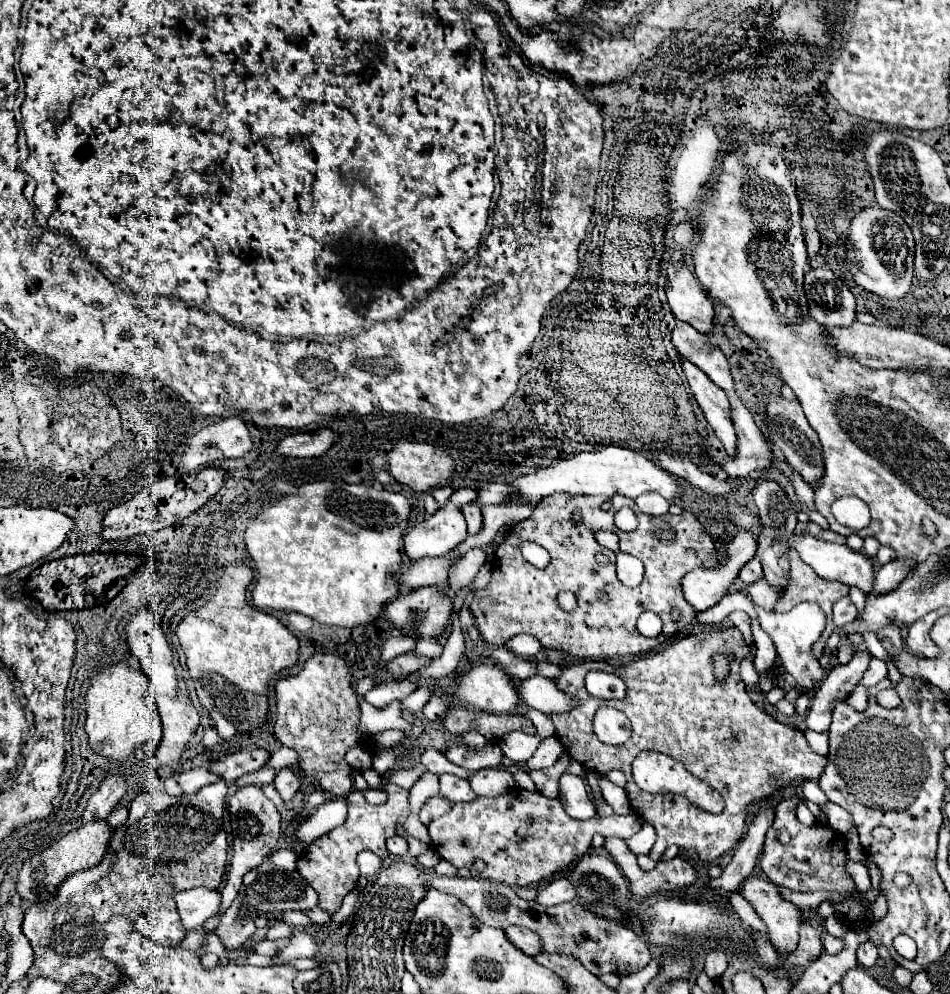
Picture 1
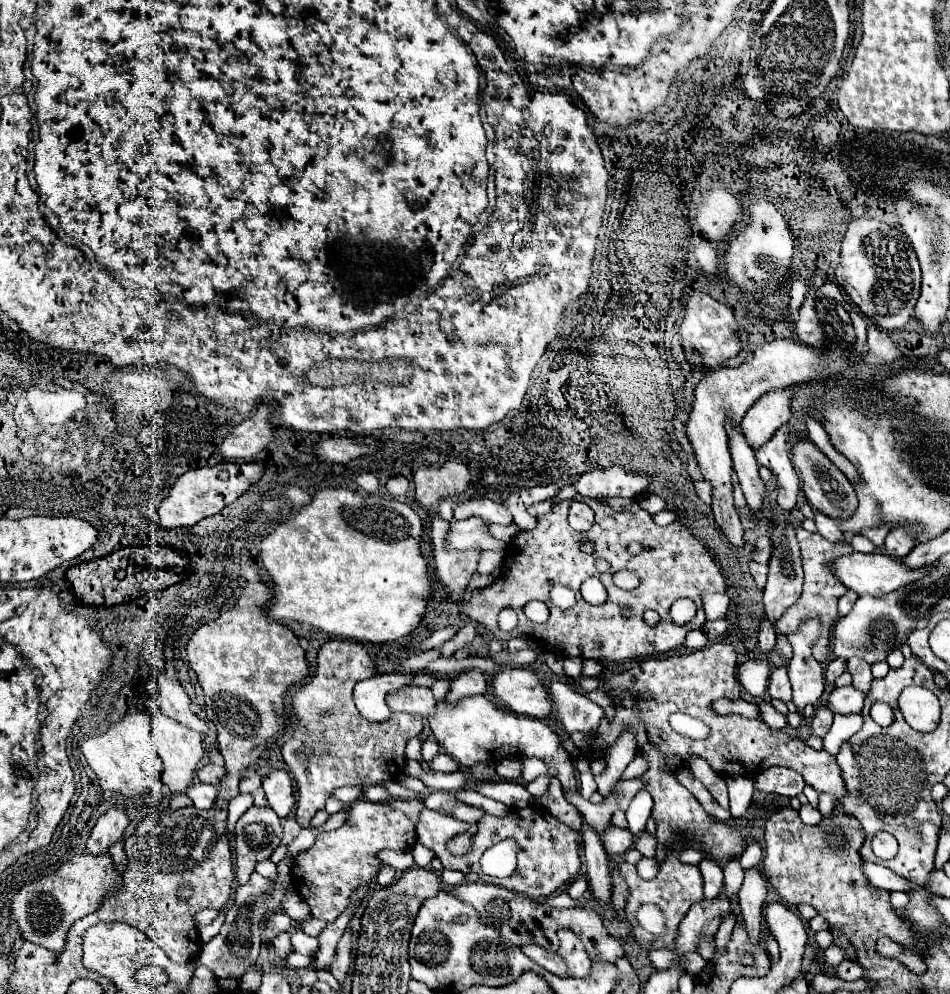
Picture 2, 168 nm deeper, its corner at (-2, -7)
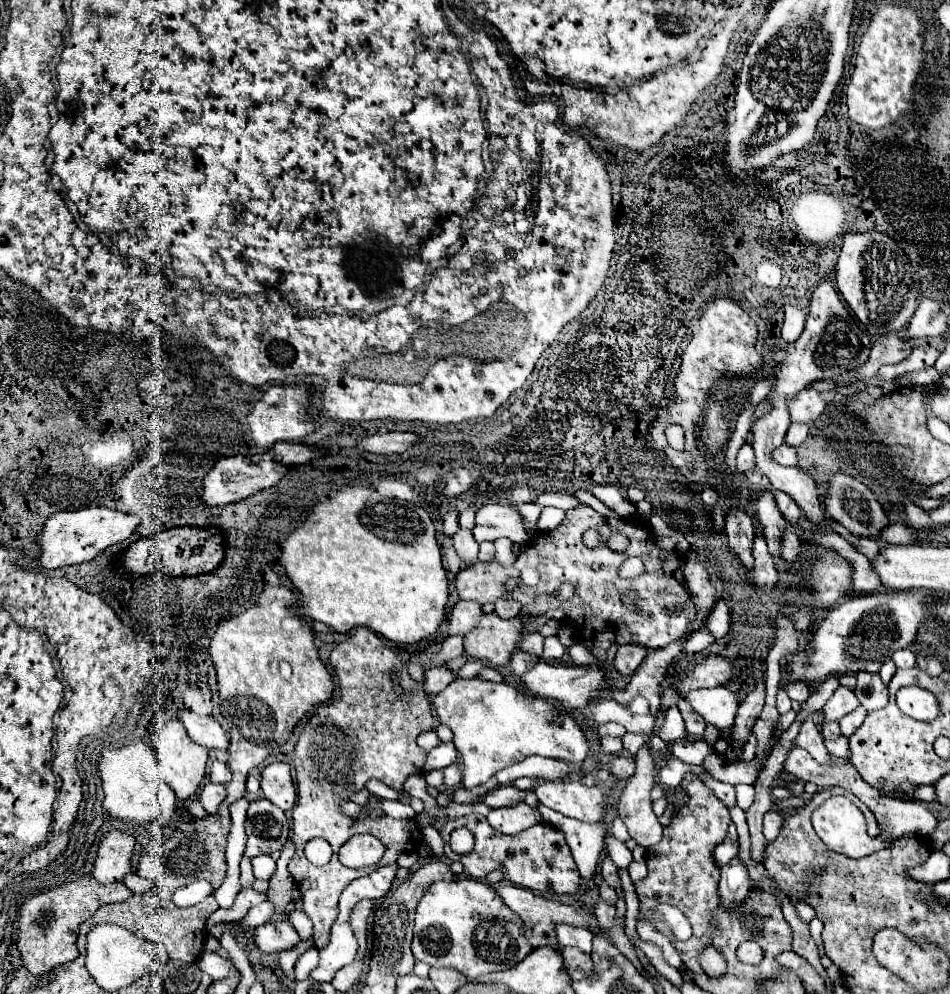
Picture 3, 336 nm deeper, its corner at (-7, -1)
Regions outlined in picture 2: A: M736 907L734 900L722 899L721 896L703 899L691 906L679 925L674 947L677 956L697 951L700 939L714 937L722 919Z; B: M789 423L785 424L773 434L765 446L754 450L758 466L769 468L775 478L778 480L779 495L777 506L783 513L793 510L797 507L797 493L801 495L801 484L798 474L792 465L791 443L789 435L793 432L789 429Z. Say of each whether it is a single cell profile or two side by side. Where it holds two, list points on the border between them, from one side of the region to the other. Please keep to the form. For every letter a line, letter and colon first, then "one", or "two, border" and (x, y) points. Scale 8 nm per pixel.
A: one
B: one

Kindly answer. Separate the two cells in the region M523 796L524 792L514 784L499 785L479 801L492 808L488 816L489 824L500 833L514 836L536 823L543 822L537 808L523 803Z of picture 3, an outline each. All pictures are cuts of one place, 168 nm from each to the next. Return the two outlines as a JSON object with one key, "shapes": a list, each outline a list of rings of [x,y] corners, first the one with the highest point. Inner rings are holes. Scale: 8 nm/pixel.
{"shapes":[[[[514,784],[499,785],[499,787],[491,789],[491,791],[479,799],[479,801],[491,808],[501,808],[523,802],[523,796],[524,792],[521,789],[517,789]]],[[[523,802],[508,807],[492,808],[488,820],[494,829],[511,836],[543,822],[537,808],[529,807]]]]}

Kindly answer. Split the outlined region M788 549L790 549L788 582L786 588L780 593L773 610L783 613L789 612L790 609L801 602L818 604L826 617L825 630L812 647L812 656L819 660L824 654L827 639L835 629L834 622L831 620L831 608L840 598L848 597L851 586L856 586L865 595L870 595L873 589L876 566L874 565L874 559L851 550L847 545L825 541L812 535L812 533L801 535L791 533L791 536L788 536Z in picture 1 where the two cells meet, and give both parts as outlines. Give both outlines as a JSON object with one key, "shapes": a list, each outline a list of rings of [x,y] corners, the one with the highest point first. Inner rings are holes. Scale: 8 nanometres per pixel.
{"shapes":[[[[791,533],[791,536],[788,536],[788,549],[797,552],[800,560],[813,568],[821,578],[841,582],[849,587],[856,586],[865,595],[870,595],[876,572],[874,559],[867,558],[864,554],[851,550],[847,545],[825,541],[812,535],[812,533],[801,535]]],[[[789,551],[788,560],[790,566],[788,582],[786,588],[780,593],[779,599],[777,599],[773,610],[775,610],[775,612],[783,613],[789,612],[790,609],[793,609],[795,605],[800,604],[801,602],[818,604],[826,617],[825,630],[823,630],[822,635],[812,647],[812,656],[819,660],[824,654],[823,652],[827,639],[829,639],[832,635],[831,632],[834,632],[833,630],[835,629],[834,622],[831,620],[831,608],[833,608],[835,602],[838,602],[840,598],[848,597],[850,587],[841,582],[821,578],[821,576],[818,576],[818,574],[815,573],[813,568],[810,568],[809,565],[804,564],[804,562],[800,560],[800,556],[798,556],[797,552]]]]}

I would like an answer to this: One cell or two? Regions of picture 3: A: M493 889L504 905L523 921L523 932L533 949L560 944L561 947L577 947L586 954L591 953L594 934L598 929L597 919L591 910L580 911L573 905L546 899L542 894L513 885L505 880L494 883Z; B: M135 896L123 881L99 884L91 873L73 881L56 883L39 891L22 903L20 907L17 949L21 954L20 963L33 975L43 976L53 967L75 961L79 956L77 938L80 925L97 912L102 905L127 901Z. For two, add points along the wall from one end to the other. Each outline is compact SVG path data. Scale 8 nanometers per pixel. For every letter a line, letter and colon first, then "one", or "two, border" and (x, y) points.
A: two, border (594, 932), (583, 926), (566, 922), (560, 923), (556, 927), (558, 944)
B: one

